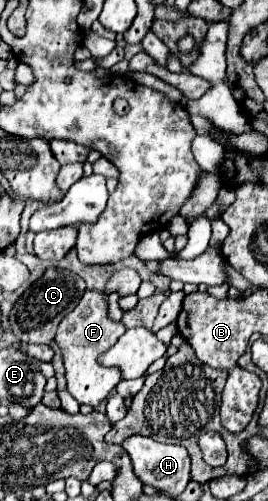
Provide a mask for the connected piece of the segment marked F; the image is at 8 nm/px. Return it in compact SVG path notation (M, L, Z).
M86 291L82 295L82 299L78 301L78 305L60 321L58 333L56 333L56 345L62 351L68 391L78 403L86 403L86 405L96 407L100 401L104 401L110 395L110 391L116 389L118 381L122 379L120 369L100 365L98 357L102 353L106 353L124 331L126 331L126 327L122 321L110 319L108 303L96 291Z

